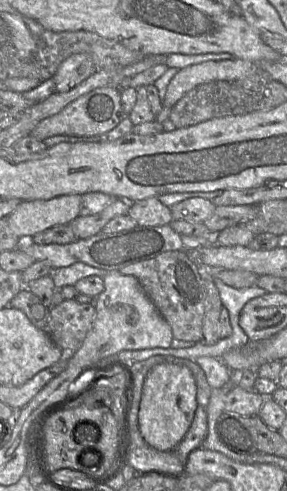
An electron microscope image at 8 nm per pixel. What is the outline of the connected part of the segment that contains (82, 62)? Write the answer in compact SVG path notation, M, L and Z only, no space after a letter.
M85 53L73 54L66 58L53 76L55 92L71 90L96 71L91 57Z

